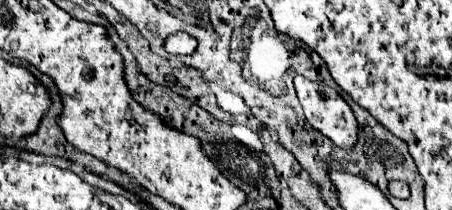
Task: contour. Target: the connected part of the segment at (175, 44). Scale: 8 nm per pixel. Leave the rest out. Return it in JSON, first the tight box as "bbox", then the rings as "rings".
{"bbox":[163,32,197,56],"rings":[[[175,32],[175,34],[171,34],[171,36],[165,38],[163,48],[165,48],[167,52],[187,56],[187,54],[193,54],[193,52],[195,52],[197,40],[195,40],[193,36],[189,36],[187,32]]]}

